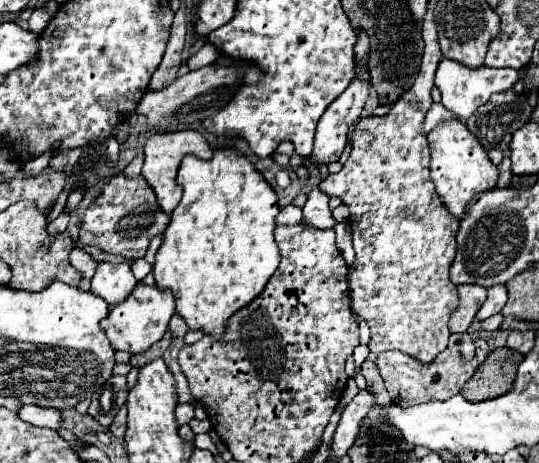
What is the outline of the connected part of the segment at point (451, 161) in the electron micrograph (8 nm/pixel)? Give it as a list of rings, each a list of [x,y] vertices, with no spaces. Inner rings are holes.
[[[457,118],[443,120],[441,124],[437,124],[429,132],[427,140],[431,150],[431,178],[437,186],[437,194],[441,196],[449,212],[461,218],[465,212],[465,204],[469,202],[473,194],[495,188],[497,176],[499,176],[497,166],[491,164],[485,148],[479,144],[479,140],[475,140],[475,136],[469,132],[465,122]]]

